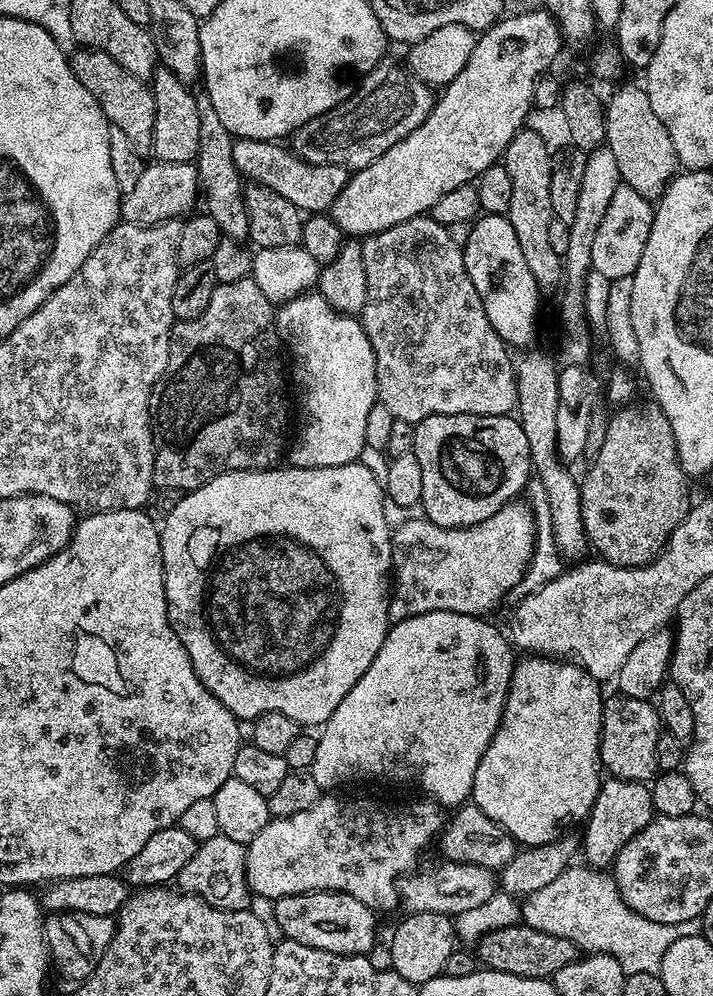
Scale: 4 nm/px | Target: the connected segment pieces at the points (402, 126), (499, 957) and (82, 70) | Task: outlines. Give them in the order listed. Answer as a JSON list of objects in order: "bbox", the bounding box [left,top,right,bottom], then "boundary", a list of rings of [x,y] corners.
[{"bbox":[291,66,434,170],"boundary":[[[377,66],[363,73],[364,80],[353,87],[349,96],[326,114],[310,118],[291,133],[291,151],[308,163],[333,164],[349,170],[370,166],[406,134],[418,130],[428,118],[434,103],[433,89],[413,76],[407,67]]]},{"bbox":[474,922,578,980],"boundary":[[[523,922],[502,926],[502,930],[490,930],[474,944],[474,955],[489,972],[505,972],[522,978],[546,980],[562,966],[570,966],[570,962],[578,959],[578,949],[574,942],[566,938],[558,938],[554,934],[546,934],[542,930],[534,930]]]},{"bbox":[70,47,154,158],"boundary":[[[77,47],[70,56],[70,63],[78,82],[86,86],[90,94],[98,102],[102,114],[109,124],[118,126],[118,130],[126,133],[130,143],[138,154],[145,158],[152,156],[152,139],[154,138],[154,94],[145,81],[138,79],[130,70],[118,66],[110,54],[97,48]]]}]

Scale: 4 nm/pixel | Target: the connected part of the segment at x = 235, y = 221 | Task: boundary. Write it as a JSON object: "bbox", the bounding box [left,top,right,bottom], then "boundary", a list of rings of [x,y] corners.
{"bbox":[195,92,250,240],"boundary":[[[207,92],[195,93],[196,109],[200,115],[198,122],[198,154],[195,158],[196,172],[200,175],[202,204],[205,204],[207,215],[218,222],[221,233],[229,240],[248,240],[250,218],[246,214],[246,198],[244,197],[245,181],[240,175],[238,166],[234,166],[234,137],[232,131],[222,126],[222,118],[218,118]]]}

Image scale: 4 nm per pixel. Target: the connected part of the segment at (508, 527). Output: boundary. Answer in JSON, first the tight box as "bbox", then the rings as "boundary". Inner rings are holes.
{"bbox":[388,498,535,622],"boundary":[[[517,498],[504,504],[498,514],[469,528],[443,528],[427,518],[406,521],[392,532],[394,587],[388,601],[388,619],[395,622],[427,612],[453,612],[487,617],[518,585],[535,550],[535,516],[528,502]]]}

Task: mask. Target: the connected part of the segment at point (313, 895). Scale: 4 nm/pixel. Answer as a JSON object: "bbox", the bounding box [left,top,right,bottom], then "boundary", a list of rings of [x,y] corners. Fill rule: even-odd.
{"bbox":[274,892,378,956],"boundary":[[[303,892],[283,896],[274,901],[274,918],[278,918],[283,939],[302,942],[302,946],[314,946],[330,954],[362,956],[378,940],[377,913],[345,892]]]}

